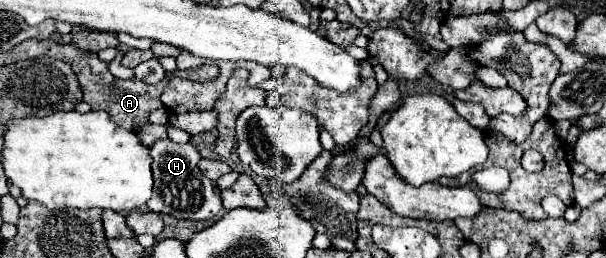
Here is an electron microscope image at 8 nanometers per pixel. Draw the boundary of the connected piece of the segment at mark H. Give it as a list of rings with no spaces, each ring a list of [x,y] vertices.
[[[169,139],[157,141],[151,147],[151,157],[153,157],[153,195],[147,203],[149,211],[153,213],[167,213],[177,219],[213,219],[221,211],[221,197],[219,197],[219,187],[211,179],[205,179],[205,175],[199,171],[197,163],[201,159],[197,145],[193,143],[183,143],[177,145]]]

